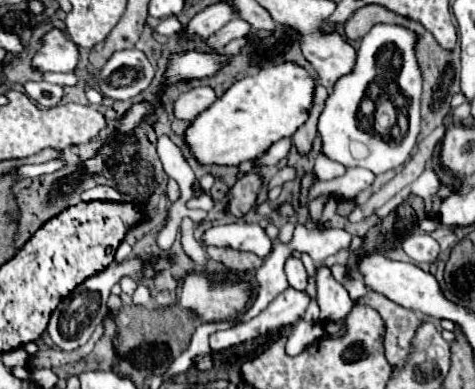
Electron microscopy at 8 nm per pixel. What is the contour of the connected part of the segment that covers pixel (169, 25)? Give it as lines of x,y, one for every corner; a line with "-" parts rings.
169,16
169,18
161,20
159,26
155,28
155,32
159,32
161,36
173,36
177,30
181,30
181,22
177,20
177,16

